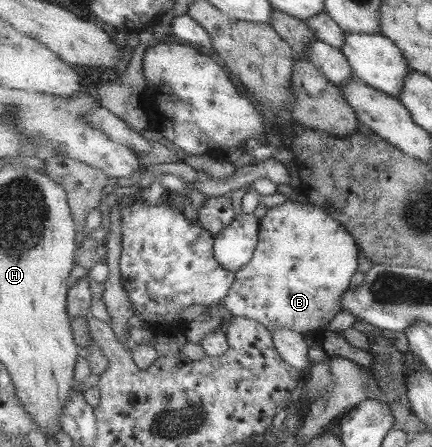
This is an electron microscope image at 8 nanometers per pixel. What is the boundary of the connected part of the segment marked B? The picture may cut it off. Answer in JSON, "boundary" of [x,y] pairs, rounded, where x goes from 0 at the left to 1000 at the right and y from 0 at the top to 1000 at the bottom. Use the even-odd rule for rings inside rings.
{"boundary":[[[662,450],[623,465],[597,508],[597,548],[583,579],[560,602],[542,609],[546,624],[519,664],[514,682],[544,707],[609,723],[627,743],[671,736],[697,747],[741,740],[794,696],[796,662],[810,649],[815,620],[829,606],[829,544],[792,499],[769,490],[750,468],[722,459],[681,459]]]}

